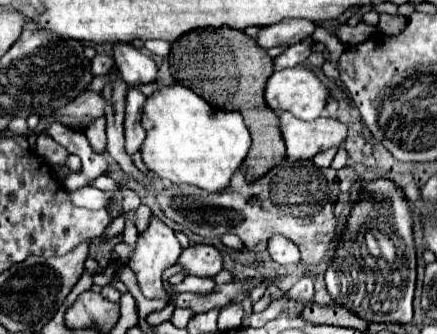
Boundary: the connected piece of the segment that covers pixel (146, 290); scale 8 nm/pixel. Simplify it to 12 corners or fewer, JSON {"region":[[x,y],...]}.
{"region":[[153,220],[129,268],[145,298],[169,302],[161,280],[179,260],[173,230]]}

